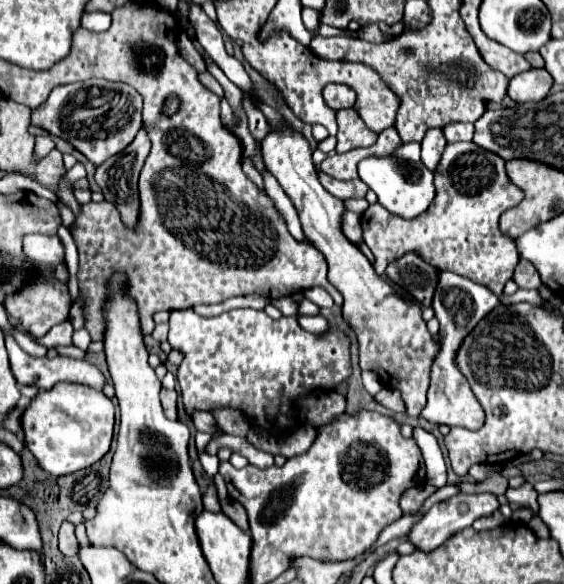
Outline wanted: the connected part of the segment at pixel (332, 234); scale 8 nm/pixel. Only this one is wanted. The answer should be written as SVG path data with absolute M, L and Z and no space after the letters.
M285 119L277 129L269 125L269 133L261 141L261 155L265 169L273 173L293 201L305 237L325 255L329 283L343 295L343 319L359 343L359 367L363 371L375 371L385 385L397 389L405 401L405 413L409 417L419 417L427 401L433 359L439 351L439 343L431 337L421 317L419 303L397 295L393 287L373 271L361 249L343 235L345 203L321 187L317 169L311 161L313 149L303 133L293 129Z

